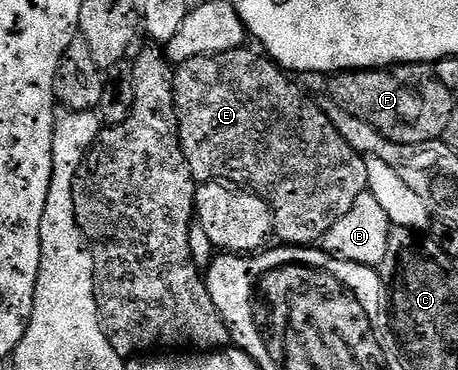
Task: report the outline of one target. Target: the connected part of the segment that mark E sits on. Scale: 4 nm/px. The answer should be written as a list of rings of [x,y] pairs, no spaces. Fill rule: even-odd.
[[[242,47],[235,51],[227,51],[210,57],[187,59],[187,63],[176,66],[173,74],[173,94],[177,108],[177,137],[181,140],[181,150],[187,159],[187,167],[191,167],[194,181],[198,183],[224,181],[230,185],[247,189],[250,193],[259,194],[273,212],[273,231],[276,240],[279,239],[278,242],[287,245],[309,247],[324,239],[327,231],[331,231],[331,227],[335,227],[335,223],[339,223],[339,219],[343,219],[343,215],[347,215],[347,211],[351,211],[351,207],[355,207],[355,199],[359,199],[359,195],[363,195],[368,190],[366,158],[354,151],[351,143],[347,143],[347,139],[343,139],[343,135],[339,135],[339,131],[335,131],[328,112],[324,108],[320,109],[293,82],[296,80],[288,72],[278,68],[268,56],[262,55],[260,52],[257,53],[252,53],[249,47]]]

